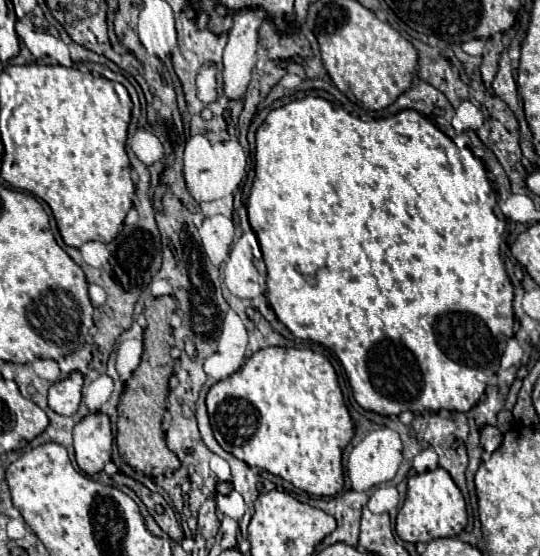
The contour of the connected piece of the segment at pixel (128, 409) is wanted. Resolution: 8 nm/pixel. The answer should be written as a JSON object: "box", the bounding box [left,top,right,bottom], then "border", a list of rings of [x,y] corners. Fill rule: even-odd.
{"box":[117,295,179,477],"border":[[[171,295],[155,299],[145,309],[147,329],[145,329],[145,353],[141,359],[141,365],[133,373],[133,377],[127,381],[127,387],[119,401],[119,421],[117,421],[117,449],[125,463],[129,463],[133,469],[143,471],[147,477],[157,477],[167,471],[179,469],[179,459],[169,447],[165,445],[165,431],[161,429],[163,413],[166,410],[169,394],[168,381],[173,375],[173,357],[171,357],[171,325],[169,317],[175,311],[177,301]]]}

